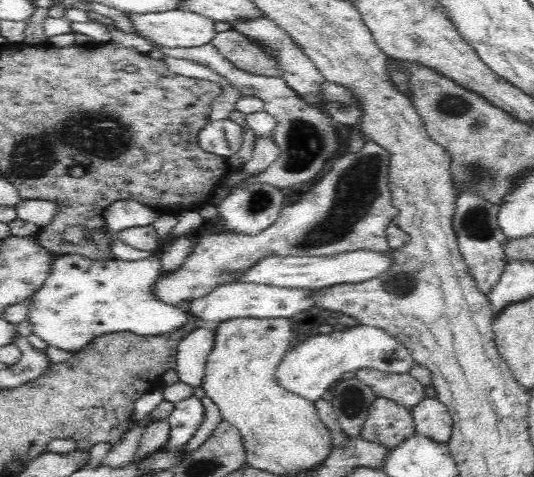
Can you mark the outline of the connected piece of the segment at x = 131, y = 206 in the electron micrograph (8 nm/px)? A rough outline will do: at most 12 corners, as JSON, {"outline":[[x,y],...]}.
{"outline":[[137,200],[114,201],[108,231],[152,225],[163,212]]}

